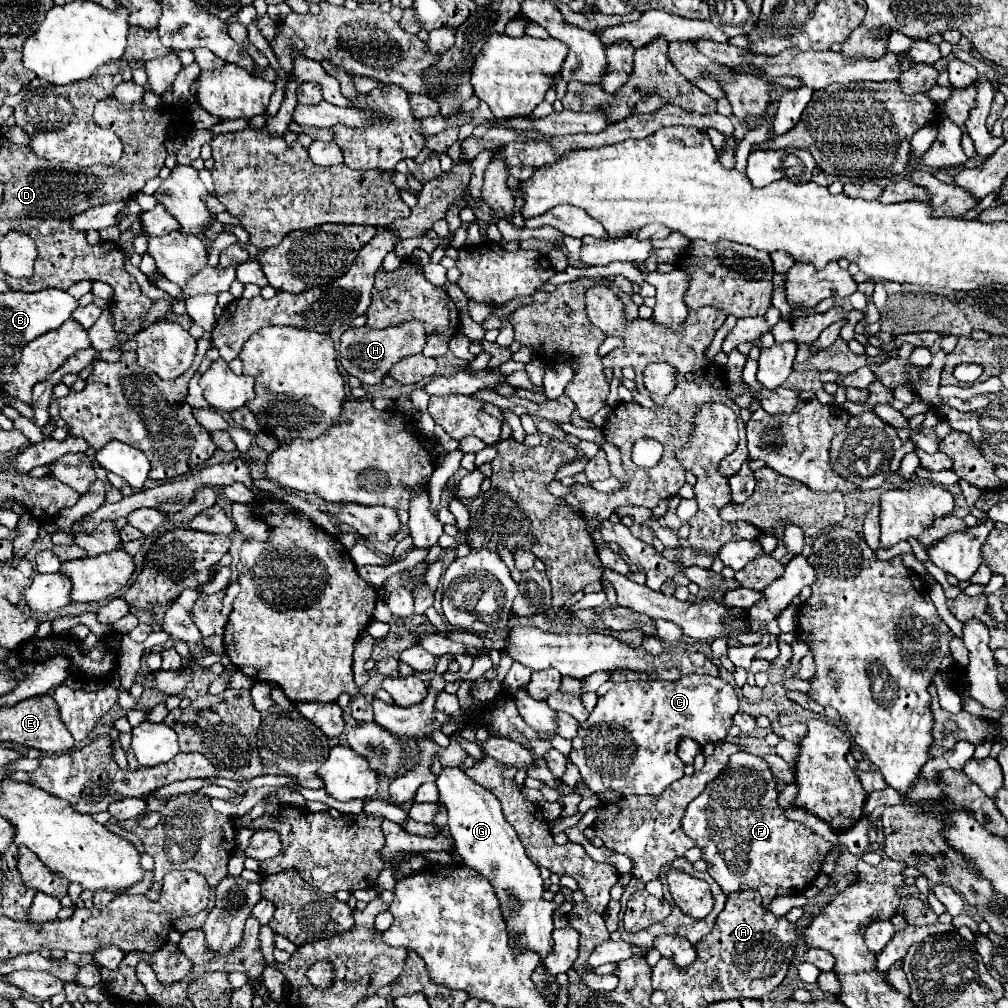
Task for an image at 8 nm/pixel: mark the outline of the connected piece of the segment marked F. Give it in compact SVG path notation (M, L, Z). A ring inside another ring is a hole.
M737 752L731 756L731 764L689 804L689 810L683 816L683 830L697 842L697 848L701 848L707 872L723 892L757 890L763 896L763 908L769 908L775 898L801 894L813 884L821 872L825 854L831 850L831 842L825 842L809 828L785 818L783 810L777 806L777 784L765 778L765 770L767 764L763 764L763 758L759 756L749 752Z

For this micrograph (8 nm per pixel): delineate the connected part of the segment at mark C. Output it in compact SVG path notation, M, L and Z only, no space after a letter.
M687 674L675 682L667 680L627 680L611 688L599 698L595 710L589 714L587 722L579 726L579 736L573 740L573 750L569 758L581 772L583 784L599 794L603 790L617 790L619 794L649 794L659 796L665 788L683 776L683 762L677 756L677 744L681 736L691 736L699 744L717 742L727 736L733 724L733 714L739 708L737 692L721 678Z

